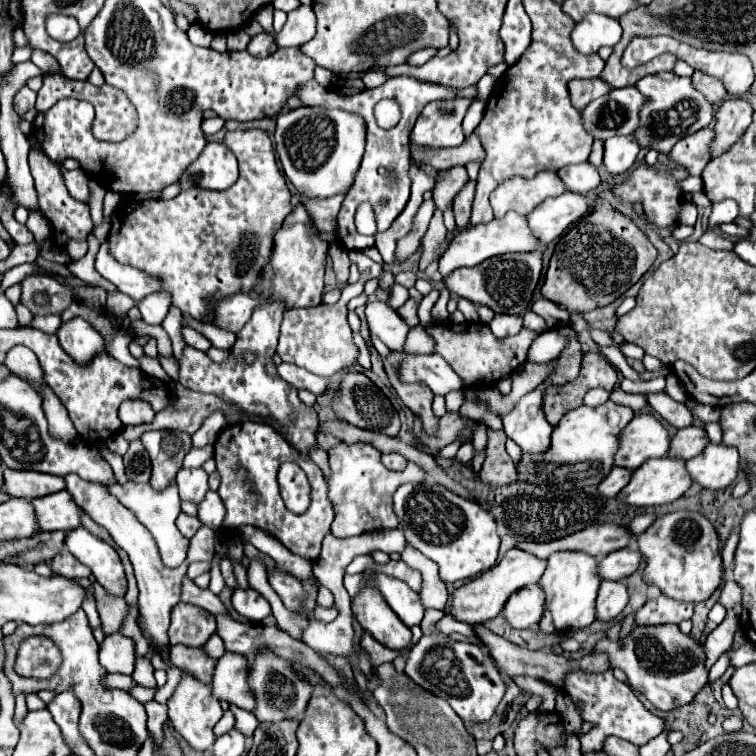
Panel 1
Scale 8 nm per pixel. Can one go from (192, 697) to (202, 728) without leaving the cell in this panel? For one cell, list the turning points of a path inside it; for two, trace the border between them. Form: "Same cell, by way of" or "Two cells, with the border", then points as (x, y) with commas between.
Same cell, by way of (197, 713)

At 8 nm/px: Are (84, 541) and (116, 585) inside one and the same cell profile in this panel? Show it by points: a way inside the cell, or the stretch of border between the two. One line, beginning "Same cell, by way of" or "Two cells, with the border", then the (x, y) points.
Same cell, by way of (107, 560)

